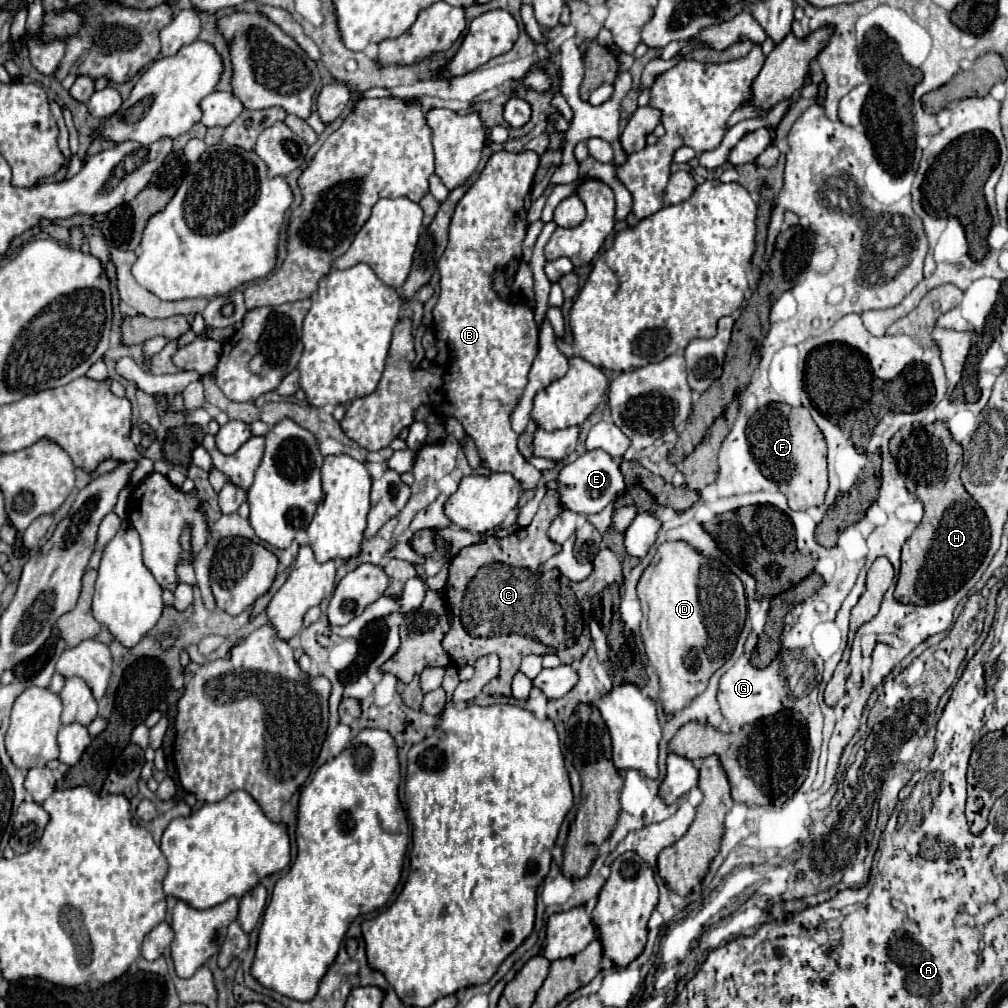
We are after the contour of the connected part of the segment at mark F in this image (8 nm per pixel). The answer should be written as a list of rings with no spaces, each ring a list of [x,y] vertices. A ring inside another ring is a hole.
[[[785,403],[761,407],[749,419],[747,441],[761,473],[779,485],[793,511],[805,511],[823,503],[827,491],[827,447],[823,433],[805,407],[791,407]]]

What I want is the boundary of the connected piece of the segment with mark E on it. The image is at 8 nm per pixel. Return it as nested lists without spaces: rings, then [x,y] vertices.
[[[595,449],[593,453],[587,451],[585,455],[577,457],[573,463],[565,465],[559,471],[557,493],[559,493],[559,503],[563,509],[575,511],[579,515],[593,515],[605,509],[617,497],[621,497],[625,493],[625,483],[623,483],[619,465],[609,457],[609,453]]]

